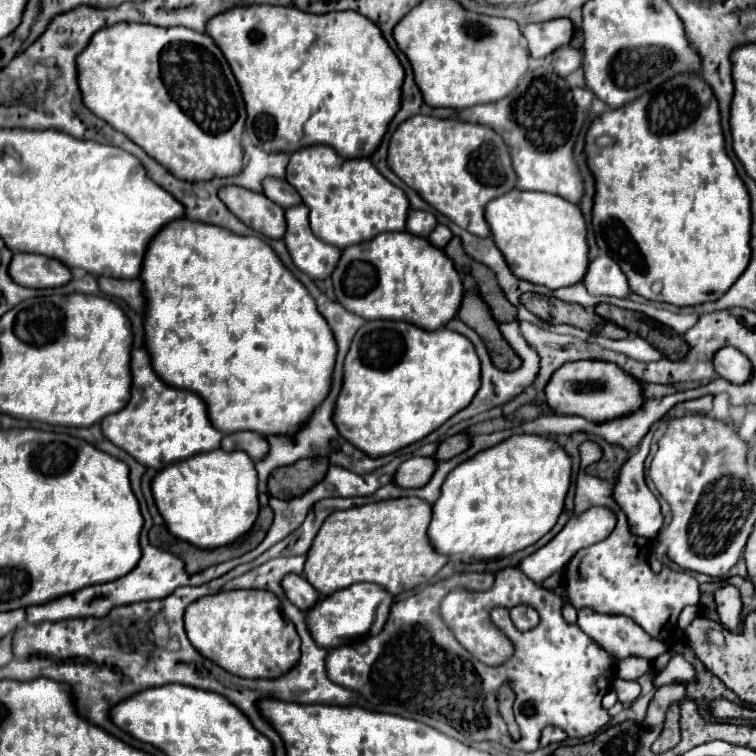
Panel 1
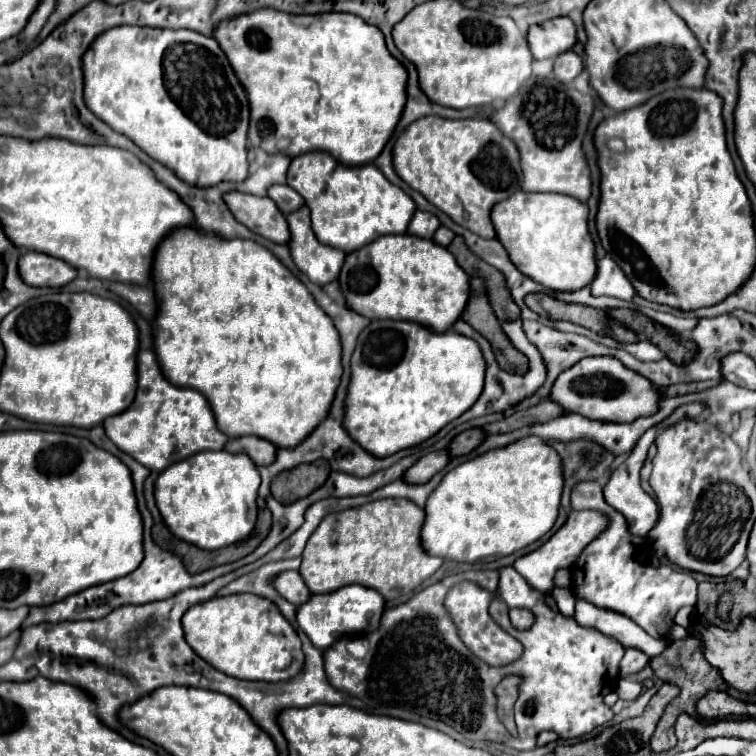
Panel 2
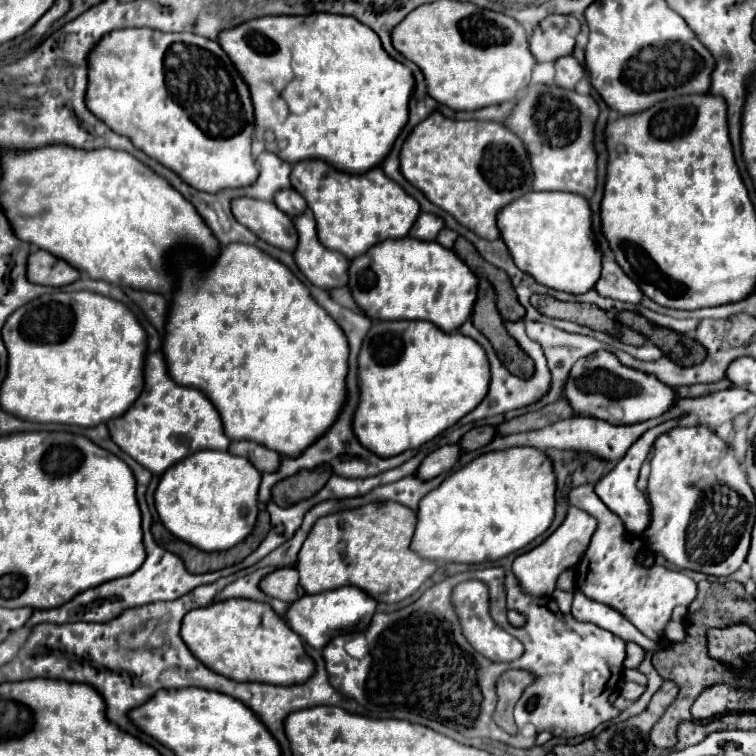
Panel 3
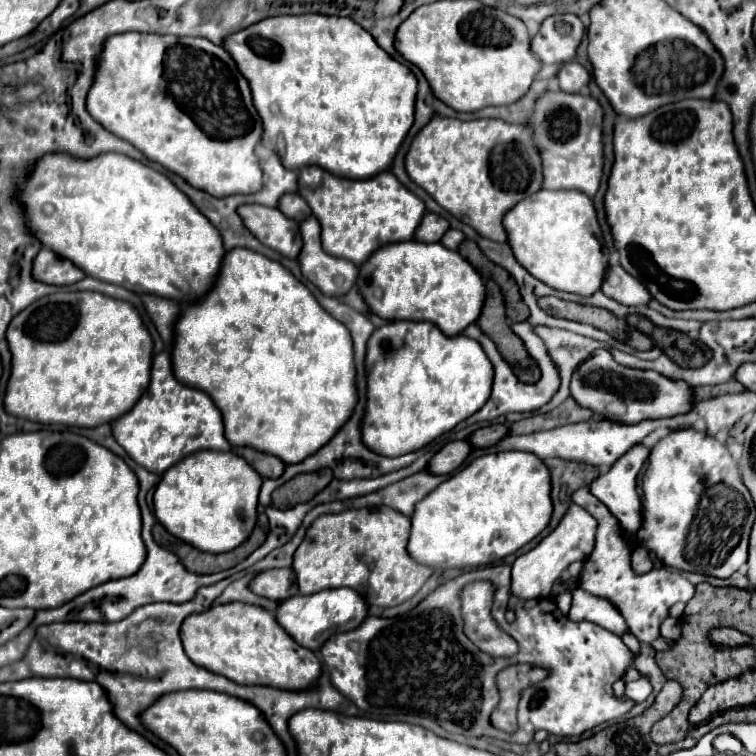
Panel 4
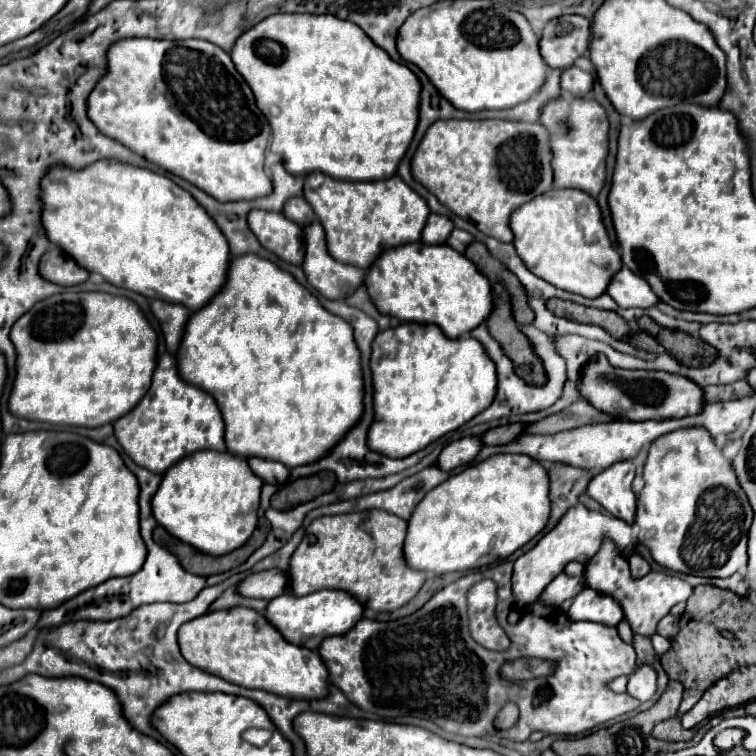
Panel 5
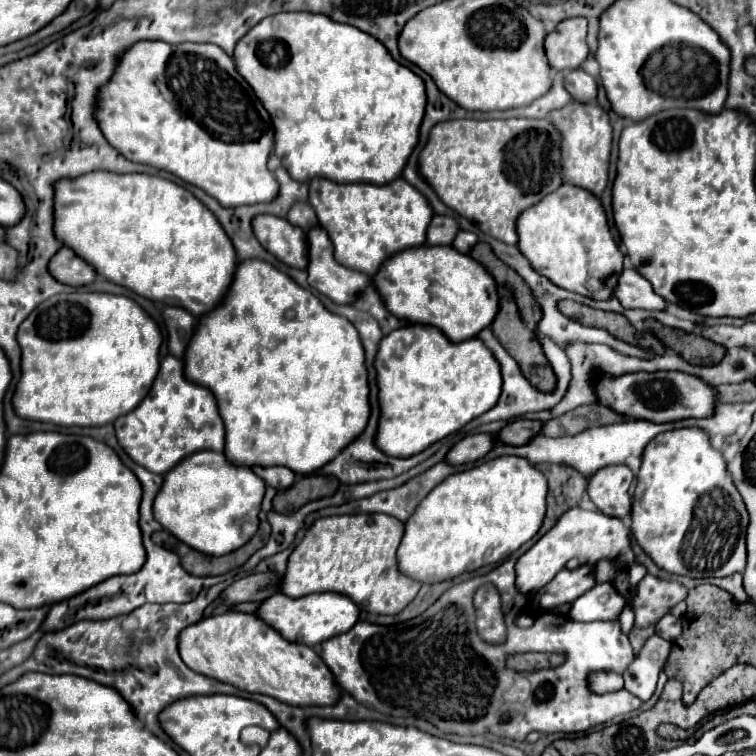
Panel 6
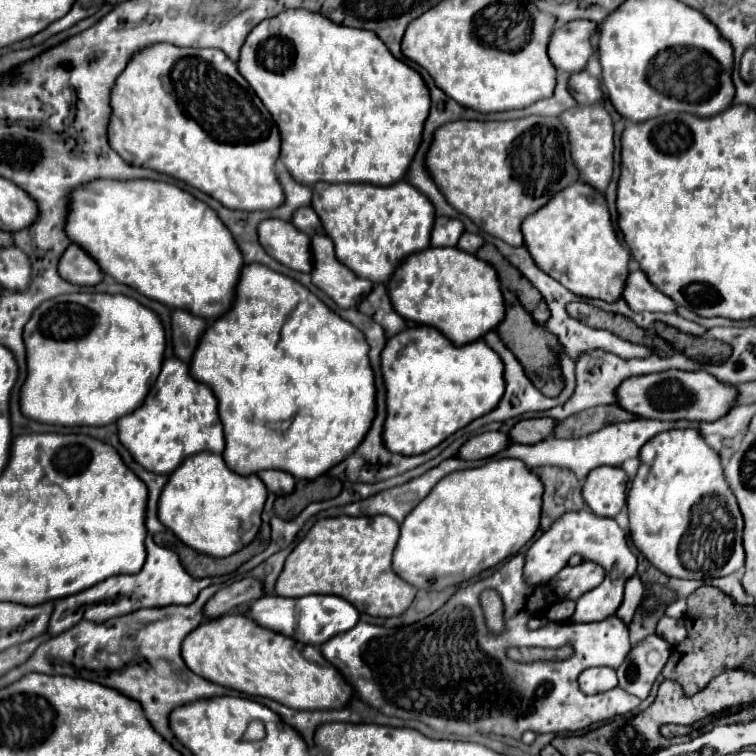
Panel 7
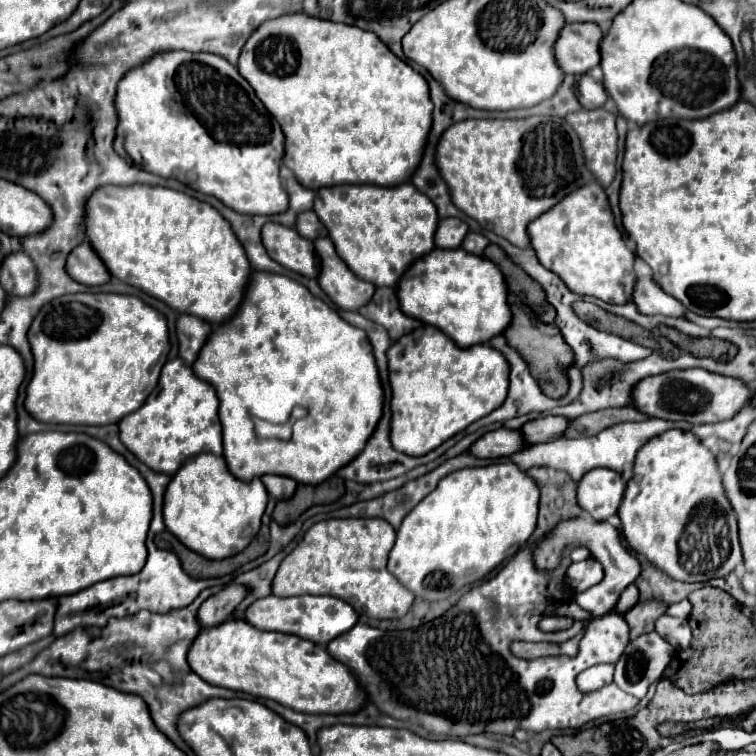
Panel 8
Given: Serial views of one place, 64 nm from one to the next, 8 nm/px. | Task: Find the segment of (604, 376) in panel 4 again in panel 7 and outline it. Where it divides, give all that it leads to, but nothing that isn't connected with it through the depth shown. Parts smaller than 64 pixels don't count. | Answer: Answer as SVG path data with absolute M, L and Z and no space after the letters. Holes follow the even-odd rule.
M664 370L656 374L642 374L640 378L626 378L616 388L616 404L638 418L666 416L660 420L702 420L714 422L724 416L734 404L736 390L730 384L718 382L706 372L684 372L684 370Z

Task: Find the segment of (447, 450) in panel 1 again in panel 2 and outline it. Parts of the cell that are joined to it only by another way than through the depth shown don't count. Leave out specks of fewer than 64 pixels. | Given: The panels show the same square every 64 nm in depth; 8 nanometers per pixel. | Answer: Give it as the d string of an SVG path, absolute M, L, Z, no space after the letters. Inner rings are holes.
M472 428L466 430L462 434L458 434L450 444L448 444L448 454L450 456L462 456L462 454L470 454L484 438L484 430L480 428Z

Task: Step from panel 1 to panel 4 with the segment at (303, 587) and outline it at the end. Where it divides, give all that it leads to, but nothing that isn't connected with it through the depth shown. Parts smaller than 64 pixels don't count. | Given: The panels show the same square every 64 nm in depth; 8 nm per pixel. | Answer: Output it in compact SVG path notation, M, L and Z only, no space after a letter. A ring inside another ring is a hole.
M292 568L266 570L252 580L250 588L258 596L264 596L264 598L270 598L270 600L280 600L280 602L298 594L296 574L294 574Z

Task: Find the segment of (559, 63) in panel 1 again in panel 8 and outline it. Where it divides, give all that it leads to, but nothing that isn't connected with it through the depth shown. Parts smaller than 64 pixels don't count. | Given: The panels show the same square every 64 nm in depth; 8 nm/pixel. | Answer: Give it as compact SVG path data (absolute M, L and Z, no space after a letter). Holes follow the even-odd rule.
M582 74L578 78L578 102L584 108L600 108L608 100L608 94L602 82L594 80L590 74Z

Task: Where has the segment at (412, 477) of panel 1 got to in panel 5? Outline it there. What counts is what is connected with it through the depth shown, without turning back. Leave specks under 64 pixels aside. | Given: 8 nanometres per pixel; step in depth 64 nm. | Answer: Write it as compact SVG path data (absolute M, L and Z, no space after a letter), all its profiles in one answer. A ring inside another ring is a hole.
M478 436L460 438L460 440L448 444L448 446L440 452L440 456L438 456L438 466L440 466L440 470L450 472L450 470L454 470L454 468L458 468L458 466L462 466L462 464L472 462L472 460L476 458L476 454L478 454L480 448L482 448L482 444L480 444L480 438L478 438Z

